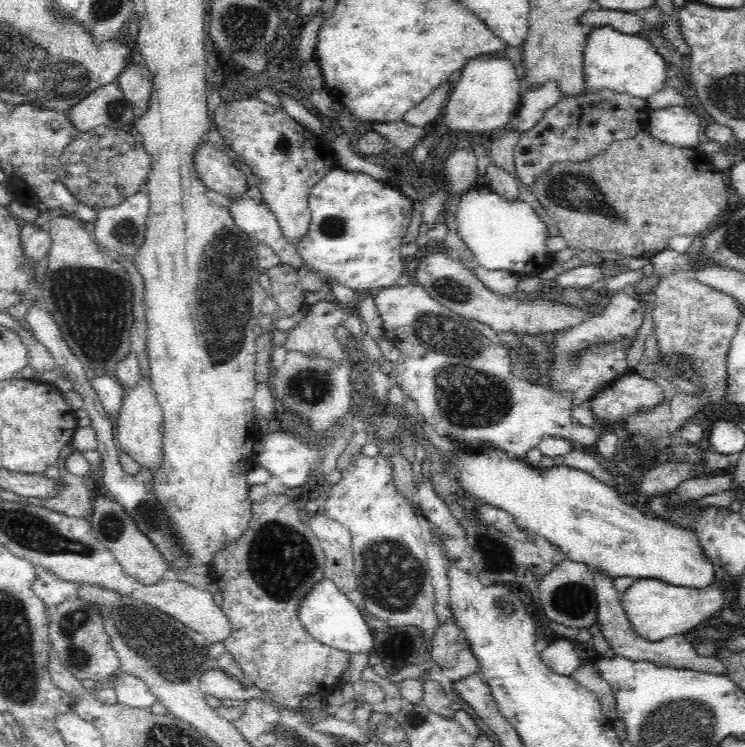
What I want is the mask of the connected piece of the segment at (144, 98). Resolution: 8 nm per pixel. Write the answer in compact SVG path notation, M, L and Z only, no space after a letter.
M138 60L128 66L116 80L125 100L132 102L133 109L146 111L150 105L152 74Z

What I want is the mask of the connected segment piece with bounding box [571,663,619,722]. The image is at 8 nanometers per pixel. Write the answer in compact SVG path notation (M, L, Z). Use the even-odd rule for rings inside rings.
M582 664L571 677L579 682L590 693L596 694L603 715L611 722L619 718L616 708L616 697L610 685L594 670L594 665Z

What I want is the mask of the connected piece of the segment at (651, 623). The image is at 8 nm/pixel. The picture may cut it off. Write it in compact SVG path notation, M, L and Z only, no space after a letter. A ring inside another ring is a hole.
M638 579L622 594L621 604L632 628L646 641L658 642L665 638L684 634L704 620L711 619L724 608L726 587L706 588L671 586L655 579Z

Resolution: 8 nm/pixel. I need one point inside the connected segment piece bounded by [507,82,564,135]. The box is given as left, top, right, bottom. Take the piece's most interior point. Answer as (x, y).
(535, 103)

